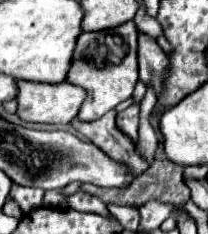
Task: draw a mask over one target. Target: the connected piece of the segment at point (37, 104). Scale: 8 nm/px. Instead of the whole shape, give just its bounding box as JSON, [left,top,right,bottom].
[16,80,84,124]

